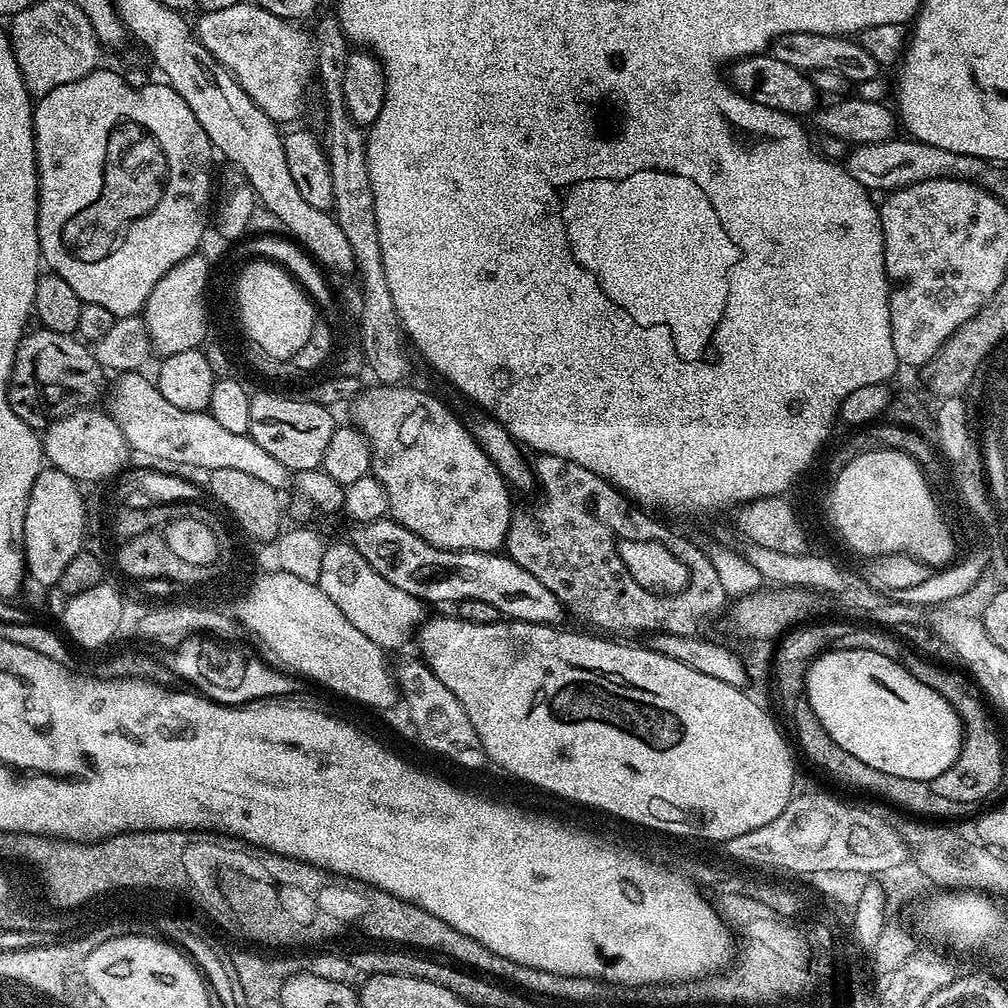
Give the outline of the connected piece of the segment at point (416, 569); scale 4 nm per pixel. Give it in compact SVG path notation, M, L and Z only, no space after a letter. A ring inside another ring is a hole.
M391 518L375 520L369 524L356 524L353 529L350 543L356 547L358 554L362 554L362 558L366 558L366 562L370 562L370 566L374 566L374 570L378 570L378 574L382 574L382 578L386 578L386 582L398 586L398 590L406 590L406 594L417 596L418 599L429 605L448 603L451 605L453 602L462 600L481 600L490 602L490 606L497 608L501 617L508 620L556 626L563 621L560 619L565 619L566 613L558 602L558 598L554 594L550 594L550 590L546 590L546 586L542 586L542 582L538 582L538 578L534 578L534 574L530 574L530 570L522 570L522 566L518 566L518 562L514 562L506 554L500 552L451 552L445 548L436 548Z

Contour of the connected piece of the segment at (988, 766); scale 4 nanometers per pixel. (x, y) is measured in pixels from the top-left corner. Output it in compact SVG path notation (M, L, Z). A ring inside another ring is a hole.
M871 627L849 630L835 642L835 647L842 650L874 650L886 654L891 660L898 662L898 666L910 670L910 674L914 674L918 682L932 685L934 691L942 694L946 702L950 702L950 706L956 709L963 723L964 744L960 747L960 756L954 762L954 766L950 766L950 770L934 778L936 784L933 784L933 791L955 800L968 800L973 806L979 805L980 800L986 799L1004 780L1004 744L1000 741L1000 732L996 729L991 714L988 713L989 705L984 703L985 705L980 704L977 708L975 706L979 695L971 675L963 671L955 672L944 664L935 664L935 659L921 654L903 640L904 645L891 631Z

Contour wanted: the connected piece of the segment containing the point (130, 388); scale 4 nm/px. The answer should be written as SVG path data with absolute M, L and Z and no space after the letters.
M143 371L122 372L115 377L116 385L111 385L107 393L106 411L122 430L129 449L141 452L152 460L165 460L168 464L189 464L192 468L211 470L243 470L245 474L266 482L266 486L277 490L289 487L290 473L278 458L273 458L254 442L248 434L233 434L225 430L219 422L214 422L212 413L187 412L178 410L171 402L166 402L151 379L144 377Z

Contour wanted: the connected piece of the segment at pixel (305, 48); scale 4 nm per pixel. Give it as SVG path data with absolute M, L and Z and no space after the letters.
M238 2L234 6L230 6L226 10L214 10L213 12L200 12L198 18L200 21L195 21L194 31L197 38L202 42L202 46L206 46L206 50L210 50L210 54L214 54L214 58L221 64L227 72L229 72L234 79L242 86L242 90L246 90L246 94L250 94L250 98L257 106L259 106L264 113L270 117L271 120L275 120L277 125L288 126L291 120L296 120L304 112L304 99L308 96L308 83L313 83L314 77L317 75L317 60L316 60L316 44L313 37L303 32L301 25L296 22L289 22L278 18L274 14L270 14L270 10L266 10L262 6L258 6L254 2Z

